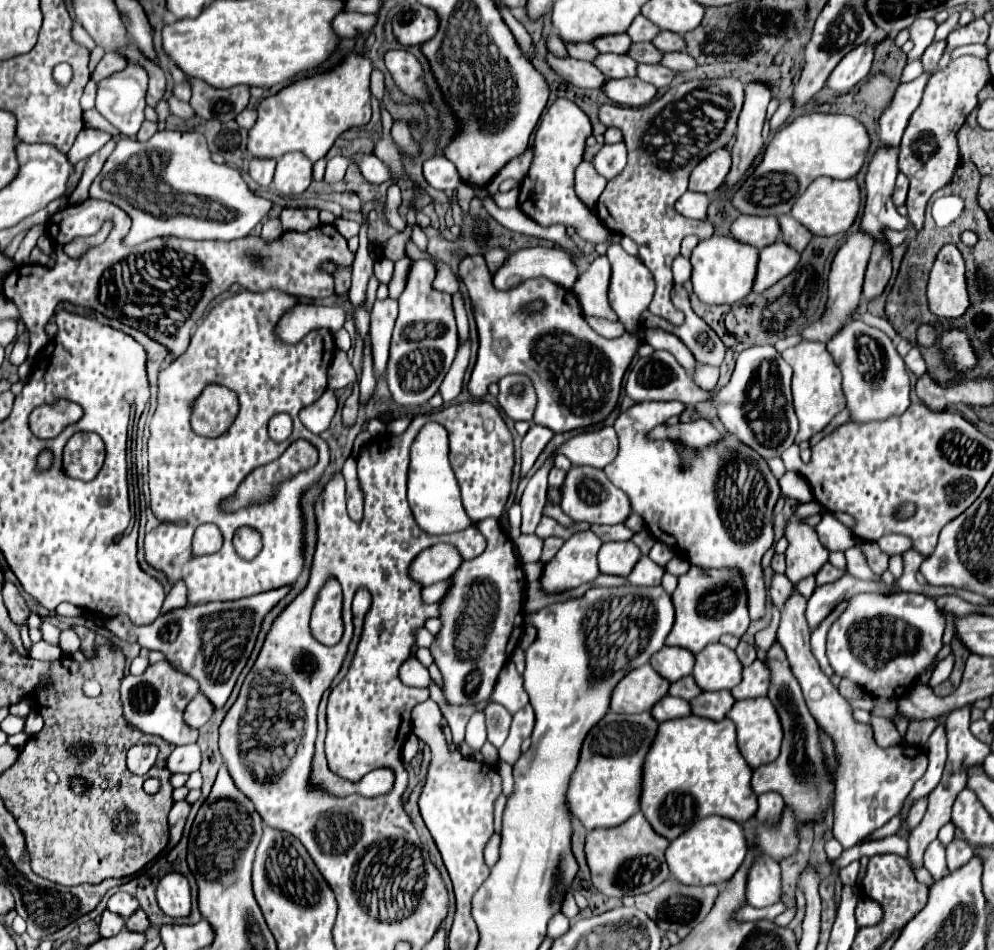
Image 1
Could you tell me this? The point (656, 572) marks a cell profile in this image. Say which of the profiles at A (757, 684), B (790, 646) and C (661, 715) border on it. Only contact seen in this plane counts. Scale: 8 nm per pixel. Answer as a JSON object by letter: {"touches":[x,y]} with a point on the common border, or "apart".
{"A":"apart","B":"apart","C":"apart"}

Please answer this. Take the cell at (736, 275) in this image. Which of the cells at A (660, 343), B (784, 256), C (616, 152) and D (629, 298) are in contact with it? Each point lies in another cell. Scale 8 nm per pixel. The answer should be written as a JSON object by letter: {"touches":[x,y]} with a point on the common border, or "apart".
{"A":"apart","B":{"touches":[755,270]},"C":"apart","D":"apart"}

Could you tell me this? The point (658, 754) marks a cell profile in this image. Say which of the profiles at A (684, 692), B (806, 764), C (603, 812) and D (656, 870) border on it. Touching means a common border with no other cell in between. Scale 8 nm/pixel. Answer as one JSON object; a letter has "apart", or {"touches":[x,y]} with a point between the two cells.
{"A":"apart","B":{"touches":[750,785]},"C":{"touches":[643,764]},"D":{"touches":[652,827]}}

